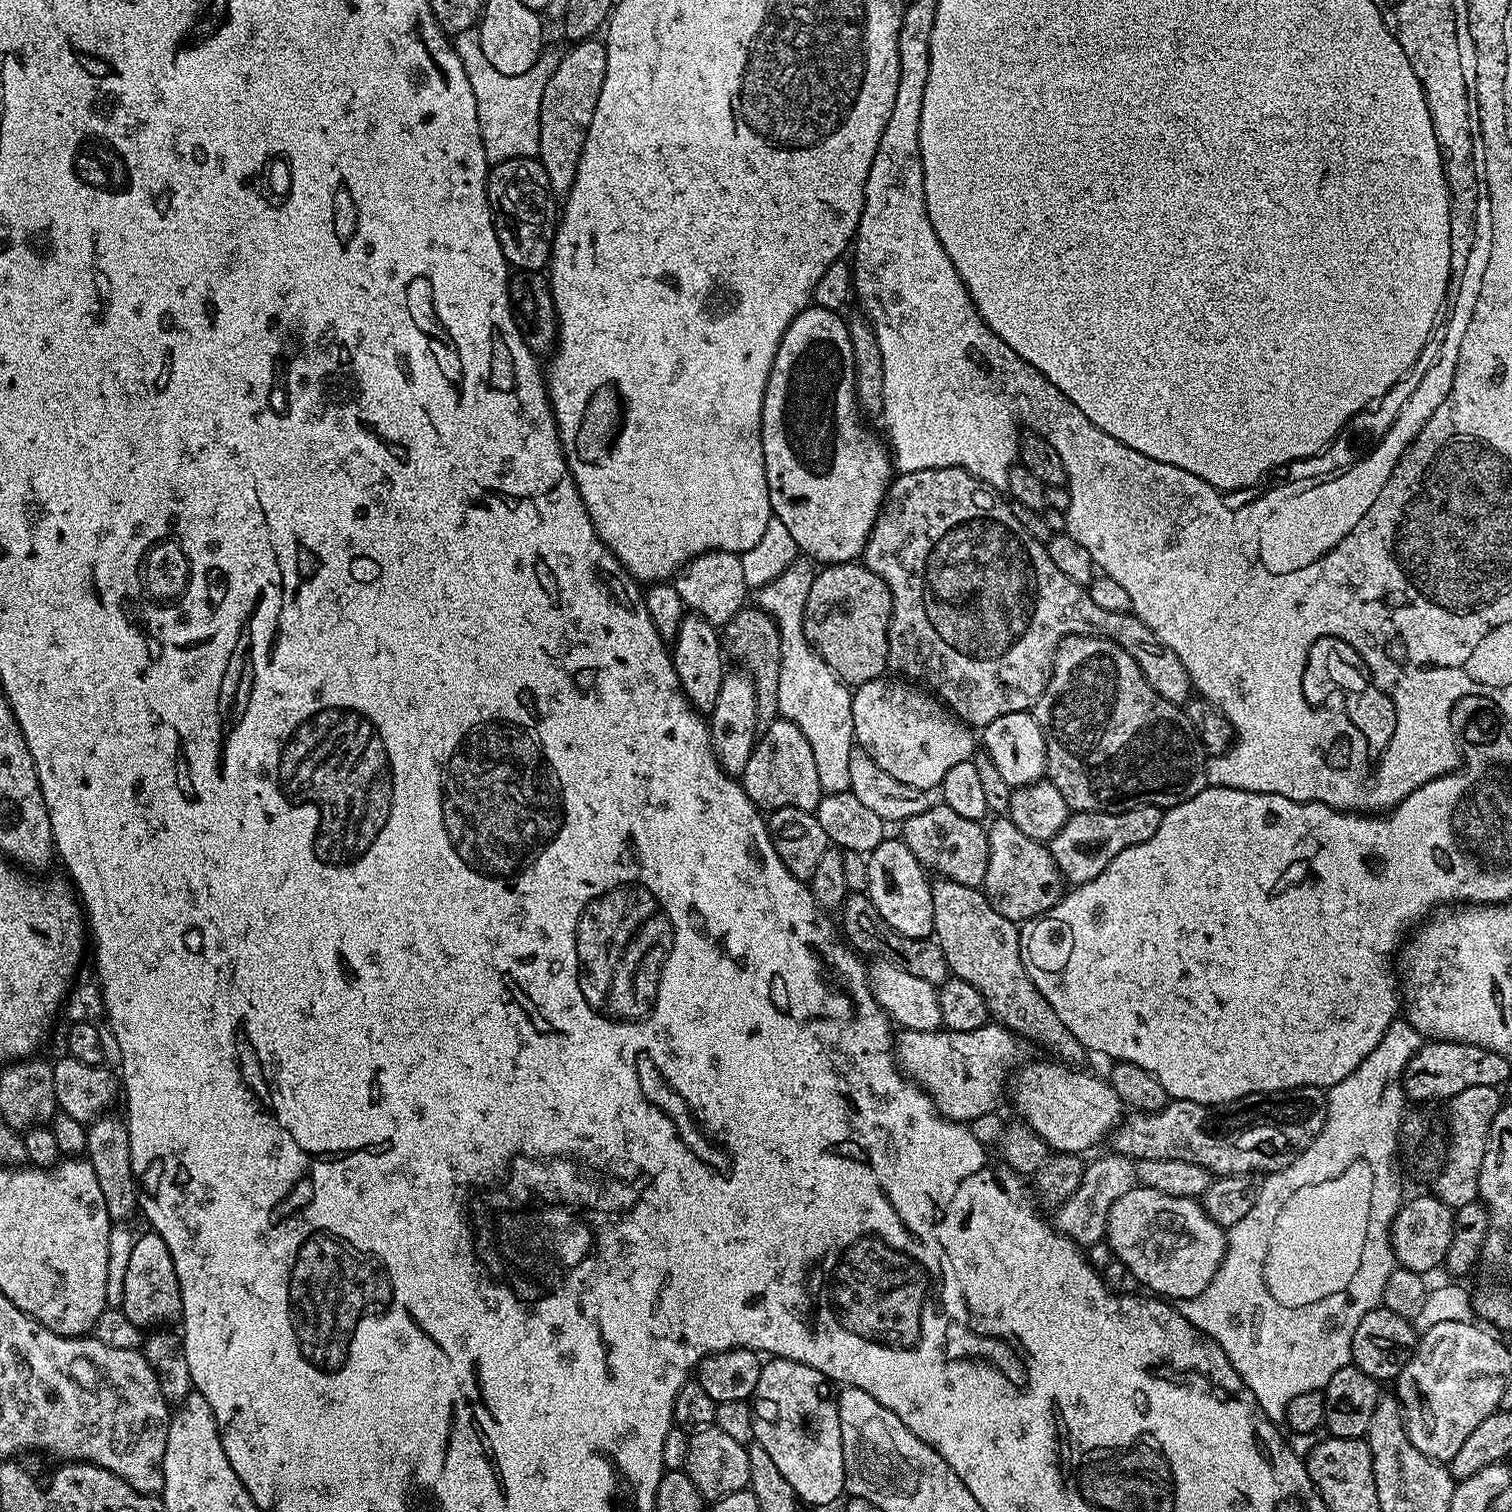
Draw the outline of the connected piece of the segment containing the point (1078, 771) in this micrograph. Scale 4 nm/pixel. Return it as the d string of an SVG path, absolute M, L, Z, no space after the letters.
M1065 636L1060 641L1056 647L1056 654L1052 657L1048 685L1044 687L1044 692L1035 702L1034 715L1046 742L1047 779L1051 780L1054 786L1058 786L1058 794L1066 798L1066 806L1072 812L1125 812L1143 804L1167 810L1194 798L1194 794L1209 787L1206 753L1188 720L1187 711L1181 705L1162 698L1162 694L1158 694L1154 686L1146 682L1138 662L1134 662L1134 658L1130 658L1130 654L1122 650L1122 646L1118 646L1105 636Z

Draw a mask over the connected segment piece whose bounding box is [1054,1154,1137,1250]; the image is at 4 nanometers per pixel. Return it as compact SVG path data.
M1107 1155L1098 1157L1093 1164L1091 1161L1085 1167L1084 1177L1078 1190L1074 1190L1074 1194L1070 1194L1070 1198L1066 1198L1066 1202L1055 1209L1056 1231L1064 1233L1068 1239L1079 1244L1084 1250L1087 1250L1091 1244L1099 1244L1105 1239L1108 1230L1108 1215L1114 1202L1122 1198L1122 1194L1126 1194L1137 1183L1133 1161L1126 1156Z

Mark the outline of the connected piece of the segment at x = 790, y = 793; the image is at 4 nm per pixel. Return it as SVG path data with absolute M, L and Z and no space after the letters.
M778 718L759 733L750 754L750 762L746 762L742 783L748 797L761 810L797 808L815 813L822 795L818 782L818 765L814 763L814 750L810 750L806 734L802 734L794 722L783 718Z

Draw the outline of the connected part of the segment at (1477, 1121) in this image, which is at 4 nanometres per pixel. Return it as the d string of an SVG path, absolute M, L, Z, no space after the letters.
M1474 1086L1471 1090L1462 1090L1462 1094L1447 1101L1448 1124L1446 1123L1446 1139L1448 1150L1446 1159L1435 1177L1434 1194L1450 1209L1470 1206L1477 1203L1478 1174L1482 1170L1482 1158L1486 1154L1486 1142L1490 1134L1490 1122L1494 1122L1494 1114L1502 1107L1500 1088L1490 1086Z

